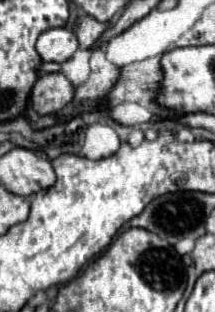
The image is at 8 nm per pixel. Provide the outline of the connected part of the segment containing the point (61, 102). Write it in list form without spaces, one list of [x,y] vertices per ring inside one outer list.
[[[49,73],[35,83],[31,105],[39,115],[57,115],[75,99],[75,87],[63,73]]]

